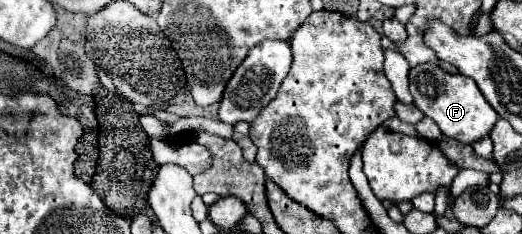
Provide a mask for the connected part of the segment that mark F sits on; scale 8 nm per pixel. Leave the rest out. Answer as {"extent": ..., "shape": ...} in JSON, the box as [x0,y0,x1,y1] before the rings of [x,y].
{"extent":[409,62,497,144],"shape":[[[427,62],[409,70],[409,90],[413,96],[413,104],[443,132],[443,136],[471,144],[473,140],[487,136],[497,122],[497,112],[489,106],[481,90],[475,86],[473,78],[463,74],[449,74],[439,64]]]}

